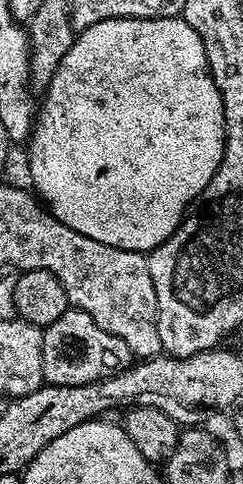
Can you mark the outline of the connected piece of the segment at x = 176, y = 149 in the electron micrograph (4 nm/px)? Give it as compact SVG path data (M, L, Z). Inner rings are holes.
M182 17L97 21L97 25L89 25L89 29L74 36L72 47L57 65L56 72L45 88L45 94L47 96L41 99L29 146L26 148L27 167L31 170L30 186L34 194L42 200L51 216L61 221L61 225L69 225L69 229L77 229L77 233L85 233L85 237L93 237L93 241L101 241L101 245L144 253L150 253L161 246L178 229L205 185L213 181L213 173L217 173L225 153L227 134L223 98L211 76L201 37L197 37L195 30Z

